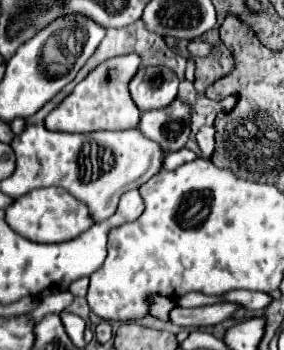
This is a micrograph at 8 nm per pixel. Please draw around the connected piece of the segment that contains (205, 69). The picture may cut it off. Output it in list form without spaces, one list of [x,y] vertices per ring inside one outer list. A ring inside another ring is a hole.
[[[218,25],[213,30],[206,34],[207,39],[216,43],[214,51],[208,57],[196,57],[196,91],[204,93],[214,81],[218,81],[222,75],[226,75],[228,71],[234,68],[234,59],[231,52],[218,41],[220,39],[218,32]]]

